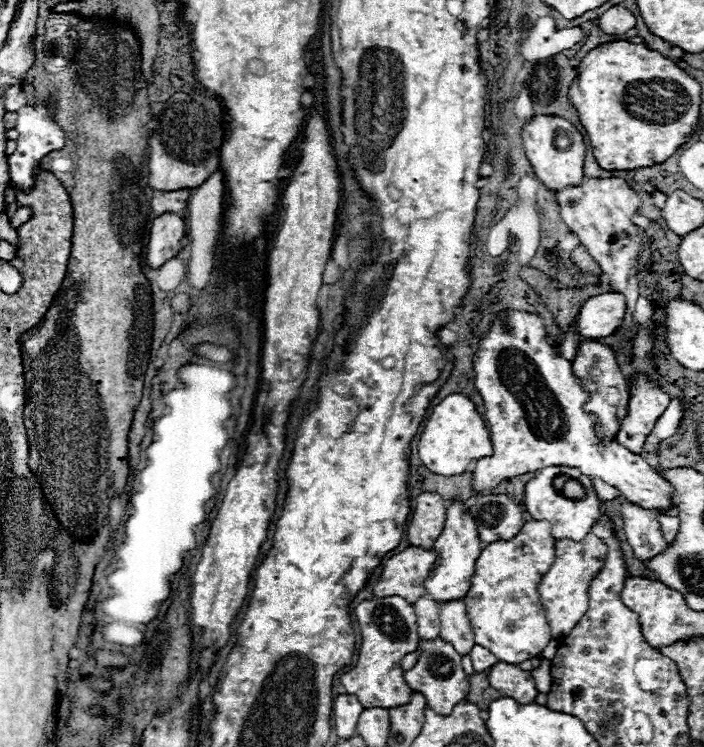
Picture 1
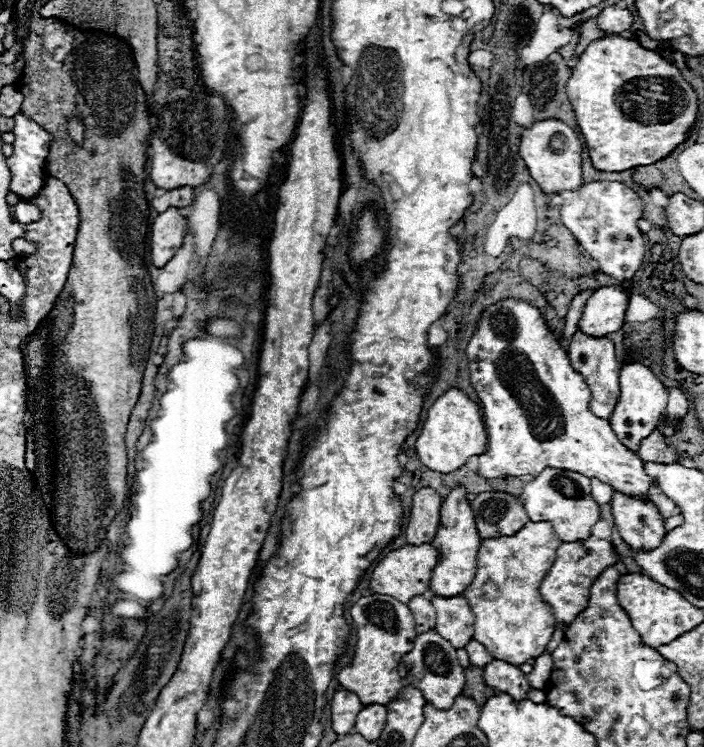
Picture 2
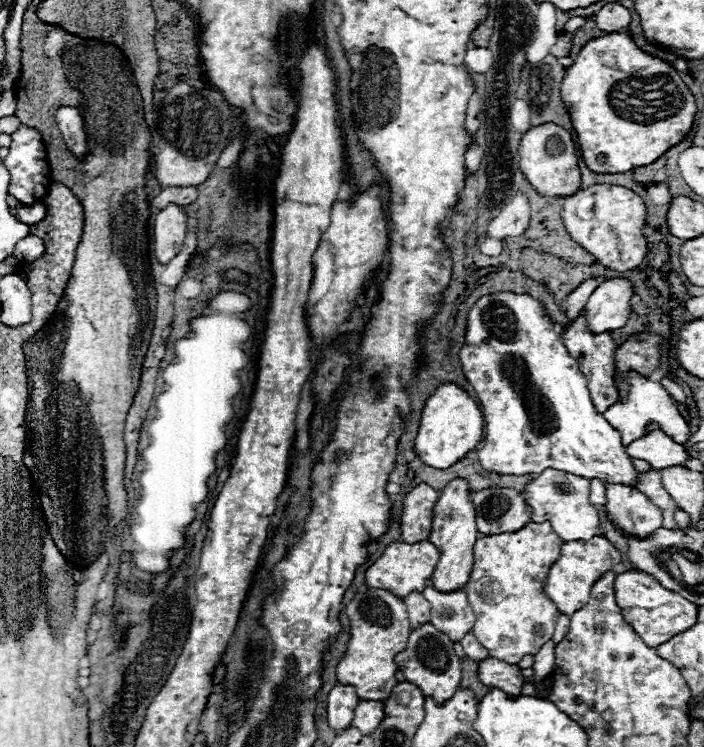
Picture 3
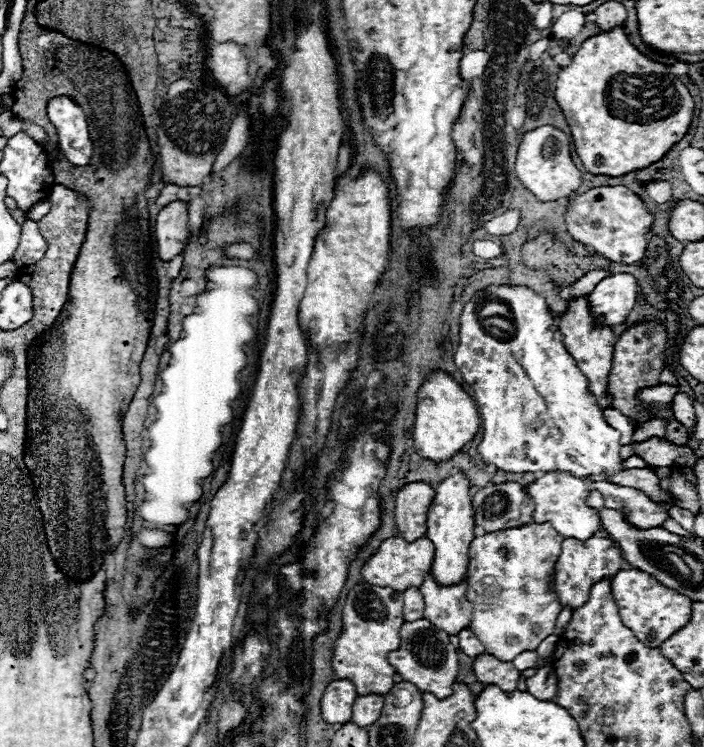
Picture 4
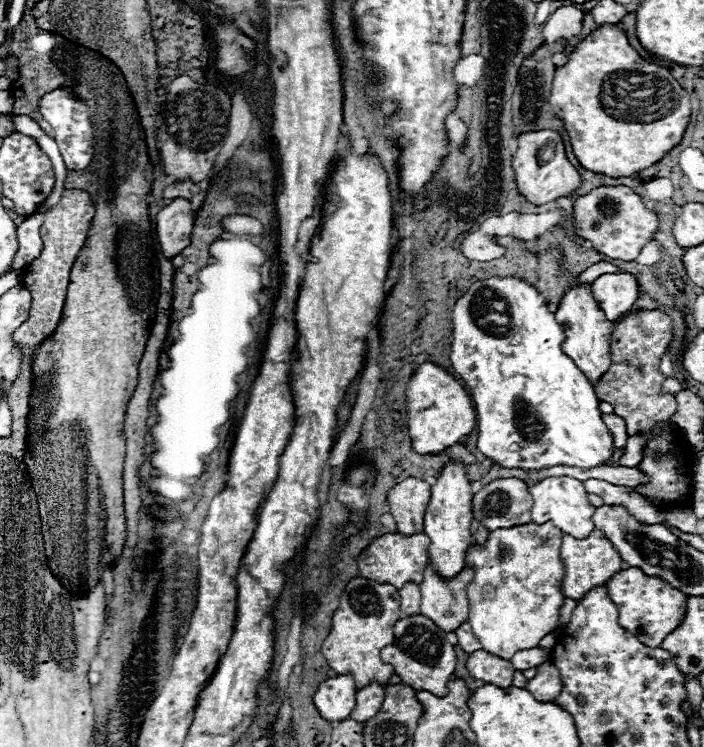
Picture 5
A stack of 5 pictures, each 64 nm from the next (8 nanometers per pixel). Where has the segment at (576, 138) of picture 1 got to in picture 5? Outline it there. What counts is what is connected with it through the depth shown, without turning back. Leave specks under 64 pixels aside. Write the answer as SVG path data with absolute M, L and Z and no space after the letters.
M538 130L518 136L518 146L512 156L512 170L516 176L518 192L530 204L546 204L562 196L570 196L580 186L578 170L568 162L562 138L552 130Z

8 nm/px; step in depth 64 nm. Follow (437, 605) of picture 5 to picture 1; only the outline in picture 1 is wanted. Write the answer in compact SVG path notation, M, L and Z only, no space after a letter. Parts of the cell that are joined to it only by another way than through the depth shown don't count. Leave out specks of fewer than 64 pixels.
M464 600L438 604L438 616L440 616L440 638L448 640L458 654L468 654L474 644L474 632Z

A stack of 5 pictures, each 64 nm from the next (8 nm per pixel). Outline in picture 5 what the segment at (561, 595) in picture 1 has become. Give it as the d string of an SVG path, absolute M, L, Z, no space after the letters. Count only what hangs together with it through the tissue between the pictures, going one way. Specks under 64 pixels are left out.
M564 534L560 552L562 552L564 566L566 566L566 574L562 580L562 592L566 598L572 598L572 600L580 600L592 588L606 584L622 568L622 558L618 550L606 538L588 536L584 540L578 540L574 536Z

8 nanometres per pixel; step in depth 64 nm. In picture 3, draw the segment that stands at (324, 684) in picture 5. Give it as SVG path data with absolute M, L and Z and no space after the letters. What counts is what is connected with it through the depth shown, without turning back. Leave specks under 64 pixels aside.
M336 684L328 692L326 700L326 720L334 730L344 730L352 724L354 718L354 708L358 704L356 688L346 686L346 684Z

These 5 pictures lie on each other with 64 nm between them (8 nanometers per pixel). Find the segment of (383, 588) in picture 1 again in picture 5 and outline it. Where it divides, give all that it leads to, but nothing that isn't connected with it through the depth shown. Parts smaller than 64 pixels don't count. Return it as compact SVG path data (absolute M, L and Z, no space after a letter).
M400 532L394 534L382 534L378 538L374 538L358 556L358 570L360 576L370 578L370 580L380 580L380 582L388 582L396 588L402 588L408 580L420 584L422 582L422 574L424 568L428 564L428 536L424 532L420 534L412 534L412 536L404 536Z

